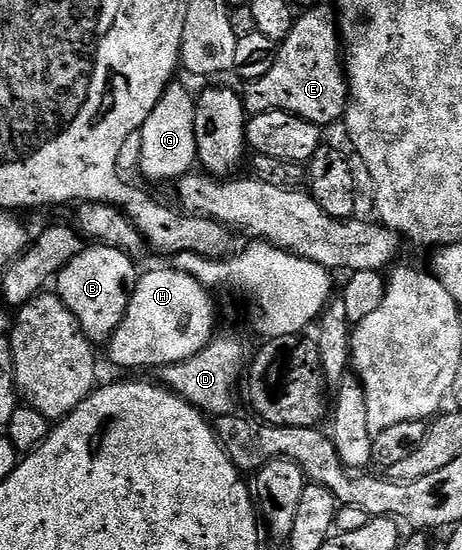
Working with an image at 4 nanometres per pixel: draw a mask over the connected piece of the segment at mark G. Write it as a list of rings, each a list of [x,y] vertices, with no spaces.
[[[173,81],[162,93],[158,105],[154,105],[154,113],[146,117],[138,132],[142,137],[139,174],[144,174],[148,179],[179,181],[197,166],[195,113],[196,99],[193,93],[191,95],[180,81]]]

